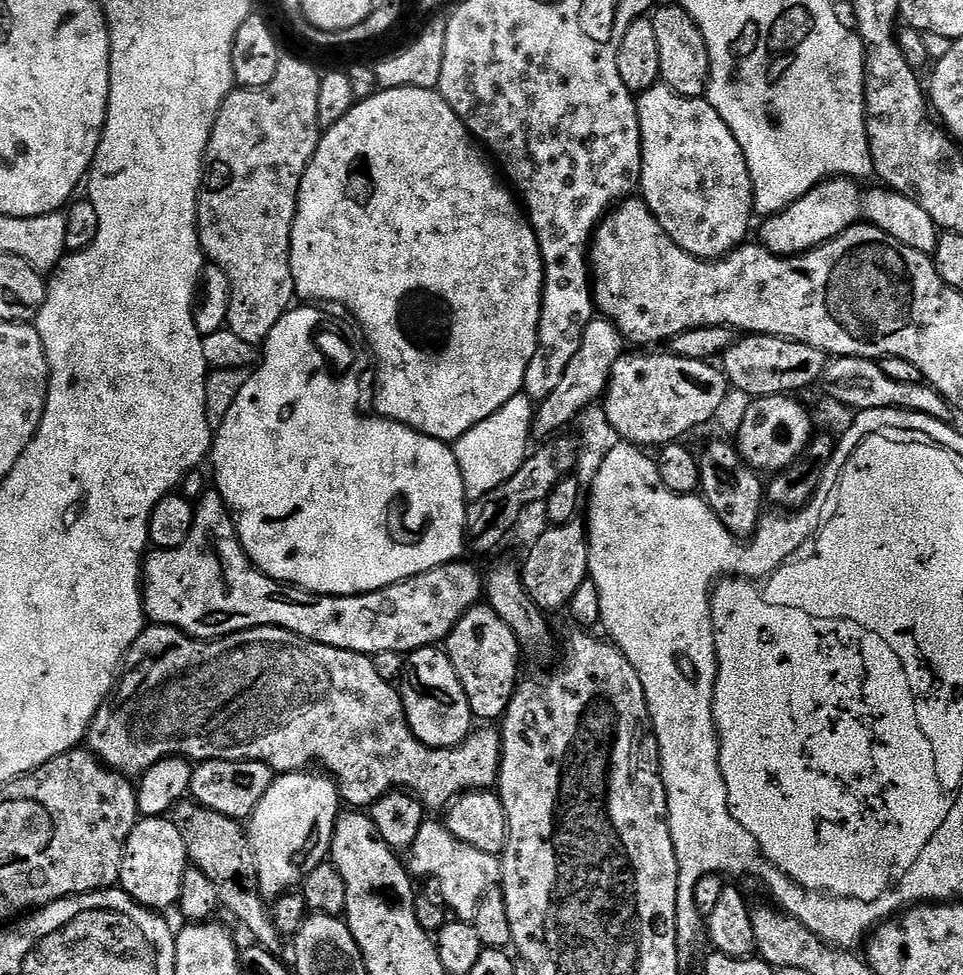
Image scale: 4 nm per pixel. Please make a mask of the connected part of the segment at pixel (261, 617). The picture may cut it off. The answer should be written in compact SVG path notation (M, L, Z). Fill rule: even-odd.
M209 490L202 494L202 498L195 501L196 517L194 526L190 530L186 542L177 548L162 548L152 550L145 555L142 565L142 599L144 601L144 615L152 624L165 624L171 628L177 628L180 632L185 632L188 636L195 636L198 640L218 640L222 636L229 636L235 632L245 632L251 628L284 628L287 632L292 632L304 640L313 640L326 646L334 646L338 650L347 652L357 652L363 656L373 656L382 654L382 650L394 650L401 654L416 654L419 648L428 648L431 644L447 641L448 636L454 630L456 623L467 614L471 608L481 603L486 592L486 580L472 564L457 562L455 564L443 564L434 570L426 570L426 574L418 574L409 580L403 580L397 584L386 586L382 590L367 592L361 596L320 596L317 592L308 592L305 588L297 588L295 584L284 584L281 580L272 580L265 573L253 564L252 559L244 553L244 548L240 545L240 539L236 533L236 523L232 520L232 515L228 513L226 502L221 498L219 492Z

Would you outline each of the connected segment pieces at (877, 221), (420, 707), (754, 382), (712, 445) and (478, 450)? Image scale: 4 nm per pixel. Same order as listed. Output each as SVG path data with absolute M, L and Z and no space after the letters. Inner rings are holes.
M829 177L818 186L812 187L786 211L765 217L761 221L763 224L758 236L759 243L770 249L775 256L799 256L840 236L865 217L869 223L903 245L910 246L919 253L933 255L940 232L926 210L900 192L882 186L875 187L865 194L861 189L863 187L851 177Z
M412 658L404 665L404 675L398 684L402 707L410 730L426 746L431 748L453 748L473 731L474 717L466 702L466 694L460 688L458 674L451 670L436 672L432 660Z
M744 334L722 353L722 371L733 389L745 392L748 398L800 394L803 388L821 379L830 360L814 346L797 340L785 340L782 336Z
M712 440L704 449L699 449L698 459L699 495L703 496L710 510L714 510L722 526L726 526L726 530L730 530L730 534L737 540L744 542L755 536L756 527L760 525L765 511L763 508L766 508L766 484L761 473L742 459L740 449L735 443L727 444L724 440Z
M523 394L515 396L510 398L510 402L506 402L506 406L502 406L502 410L490 414L486 422L478 422L474 430L462 434L462 438L454 442L458 470L462 470L464 495L469 501L484 499L490 494L490 490L498 490L498 486L502 486L509 476L520 469L525 455L524 432L526 436L533 415L534 401Z

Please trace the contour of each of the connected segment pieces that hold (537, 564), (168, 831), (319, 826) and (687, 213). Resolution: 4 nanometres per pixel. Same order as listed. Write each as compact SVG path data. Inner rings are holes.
M577 518L565 524L545 527L545 532L532 544L528 557L522 563L526 594L545 614L553 614L559 608L567 609L578 586L589 579L588 575L588 529L583 519Z
M140 818L124 843L119 887L123 888L125 896L137 900L144 908L165 910L171 904L172 907L179 905L182 874L186 874L189 866L186 842L182 842L182 834L178 834L178 826L174 826L171 818Z
M305 770L286 772L273 779L246 824L254 866L258 866L260 895L265 901L275 901L277 896L299 889L310 870L329 859L332 835L341 815L340 791L331 776Z
M663 82L639 93L636 109L642 134L642 174L638 192L662 230L666 230L666 234L670 234L682 250L697 256L699 260L719 260L739 248L749 239L748 215L754 212L754 194L746 154L742 154L738 138L730 134L730 126L722 122L718 110L714 110L706 98L679 96Z

